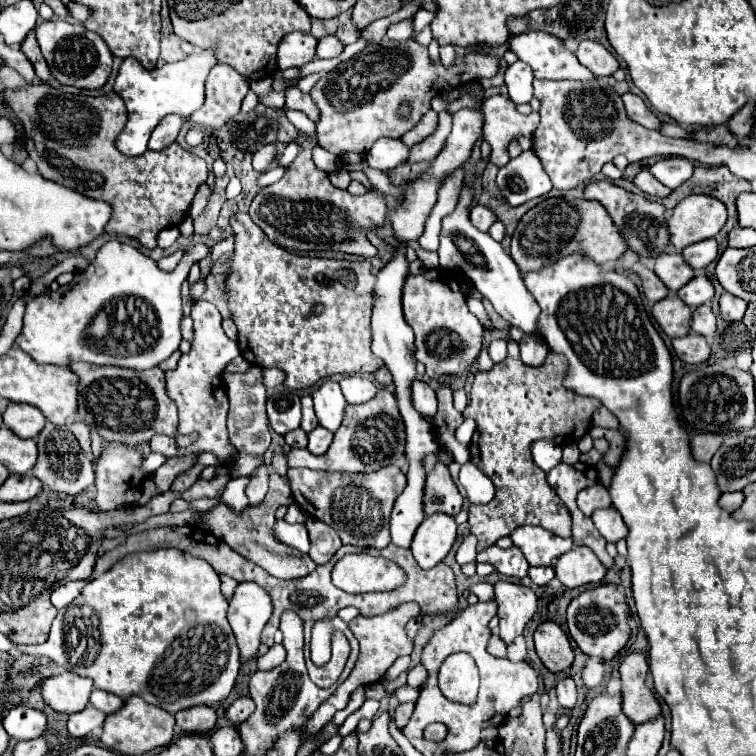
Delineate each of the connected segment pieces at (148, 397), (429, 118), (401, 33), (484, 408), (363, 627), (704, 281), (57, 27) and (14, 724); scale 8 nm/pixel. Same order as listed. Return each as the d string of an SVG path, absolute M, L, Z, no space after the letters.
M74 362L68 366L78 378L78 418L98 432L106 442L120 442L136 448L154 434L174 434L178 412L164 390L164 372L160 368L128 370L118 366L96 366Z
M434 110L426 112L426 116L422 116L422 120L420 120L410 132L406 132L406 134L402 136L402 142L404 142L406 146L412 146L412 144L424 140L426 136L430 136L430 134L436 130L436 124L438 124L438 114L436 114Z
M402 20L402 22L398 22L398 24L392 24L390 28L388 28L388 32L386 32L386 36L390 38L390 40L408 40L410 38L410 34L412 34L412 20Z
M510 340L506 360L494 364L492 370L488 372L478 372L474 378L470 404L462 412L464 418L472 418L476 422L476 432L470 442L470 462L476 464L492 480L496 488L496 496L492 502L470 508L468 522L470 522L470 532L478 538L478 552L486 550L488 546L494 546L498 538L510 536L518 526L524 526L524 524L542 526L554 532L556 536L564 536L564 538L570 536L570 512L560 502L556 492L552 492L550 484L546 484L546 474L534 464L532 452L530 452L536 440L548 440L558 446L568 446L568 444L578 442L590 430L590 420L592 420L594 410L602 406L602 402L596 398L578 396L576 392L570 392L564 388L566 368L568 368L566 356L556 354L556 352L550 352L542 366L528 366L520 358L518 342Z
M408 602L386 612L386 614L380 614L380 616L374 616L374 618L366 618L366 616L356 616L348 626L352 630L352 634L356 636L356 640L360 642L360 656L358 656L358 662L354 666L354 670L350 672L350 676L334 690L334 694L312 714L310 722L306 724L306 730L316 734L322 730L324 724L328 724L334 714L338 710L344 710L348 700L350 700L350 694L360 686L360 684L372 684L372 682L378 682L384 672L392 666L392 662L402 656L402 654L410 654L413 650L414 642L411 640L406 632L405 626L411 618L415 618L421 613L420 606L416 602Z
M696 274L682 290L678 290L678 296L682 302L686 302L694 310L694 308L708 304L712 300L714 286L704 274Z
M60 18L46 20L36 28L36 38L42 56L46 58L48 68L58 82L72 84L76 88L88 88L88 90L102 88L106 84L112 70L112 54L106 42L98 34L86 30L80 22L66 22Z
M30 706L10 708L2 720L4 730L14 740L32 740L42 736L46 728L46 716Z

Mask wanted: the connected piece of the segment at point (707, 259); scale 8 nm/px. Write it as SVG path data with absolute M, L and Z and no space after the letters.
M702 240L702 242L690 244L690 246L686 246L682 250L682 258L694 270L706 268L716 256L718 256L718 244L716 244L716 240Z

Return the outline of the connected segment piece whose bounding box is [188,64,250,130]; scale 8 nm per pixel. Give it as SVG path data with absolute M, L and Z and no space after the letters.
M216 64L206 78L206 102L188 118L188 122L208 130L226 126L240 112L240 104L248 90L250 84L244 76L228 64Z

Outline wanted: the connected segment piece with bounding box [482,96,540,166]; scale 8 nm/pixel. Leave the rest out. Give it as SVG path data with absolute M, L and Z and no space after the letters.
M490 96L482 104L484 114L484 140L492 148L490 160L496 166L506 166L510 162L508 156L508 144L516 140L518 136L532 138L540 116L538 112L532 112L528 116L516 112L516 104L506 96Z

